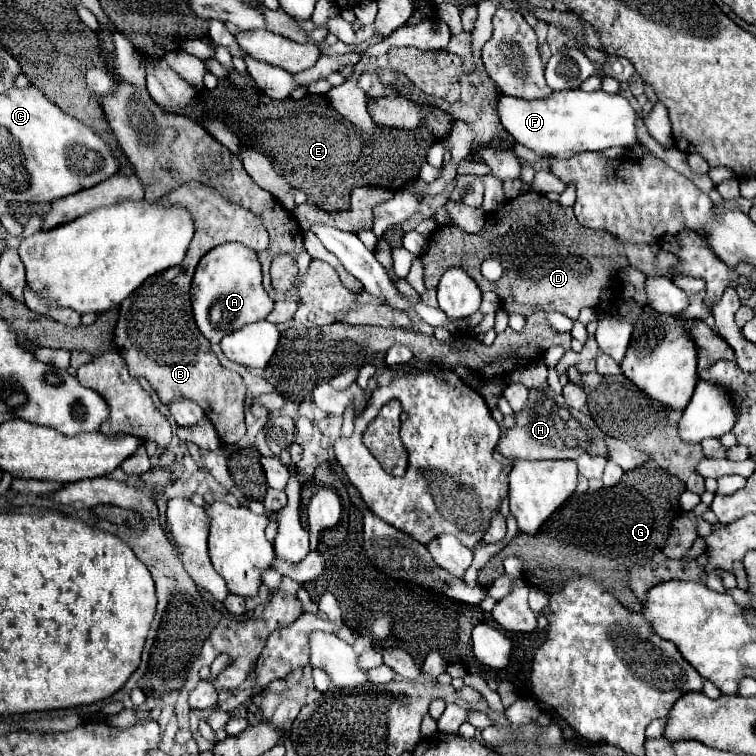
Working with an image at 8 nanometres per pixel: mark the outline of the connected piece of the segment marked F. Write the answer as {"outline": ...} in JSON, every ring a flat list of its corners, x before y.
{"outline":[[564,89,552,91,550,97,538,101,526,101,520,97,498,95,498,115,504,129,514,137,516,143,536,151,540,157,572,157,582,151,604,151,608,147,628,147,638,141,636,137,636,119,638,113,630,107,628,99,618,95,608,95,604,91,586,93,582,89]]}

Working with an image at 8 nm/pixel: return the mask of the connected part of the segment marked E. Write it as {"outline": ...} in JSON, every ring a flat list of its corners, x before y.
{"outline":[[218,79,216,89,212,89,212,91,202,89,196,97,196,103,198,103,198,107,196,107,194,115,200,117,200,113,202,113,202,119,210,119,210,121,218,119,220,123,224,123,240,139,242,147,264,153,270,159,270,163,278,175,282,175,292,187,304,191,310,205,316,205,328,213,348,211,350,195,352,195,354,187,374,185,374,187,384,187,390,191,400,191,402,187,410,185,414,179,418,179,418,171,426,163,426,153,436,143,436,137,424,127,418,127,414,131,398,131,398,129,378,125,376,135,366,137,360,133,358,127,350,125,334,107,330,107,328,97,324,97,324,95,308,93,300,101,294,101,294,99,274,101,266,95,260,95,258,107,250,107,250,105,246,105,244,95,240,91,236,91,236,87,232,87,228,83,228,79]]}

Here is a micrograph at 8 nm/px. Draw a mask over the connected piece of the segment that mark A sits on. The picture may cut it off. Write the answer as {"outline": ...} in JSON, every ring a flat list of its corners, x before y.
{"outline":[[224,243,210,249,196,267,190,293,196,327,210,343,220,343,224,335,266,319,274,305,262,287,262,271,256,253,240,243]]}

